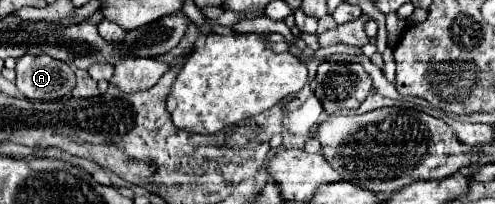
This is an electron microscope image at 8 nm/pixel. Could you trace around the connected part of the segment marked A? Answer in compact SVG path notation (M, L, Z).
M24 55L16 61L16 87L28 99L56 101L72 93L76 75L64 61L48 55Z

